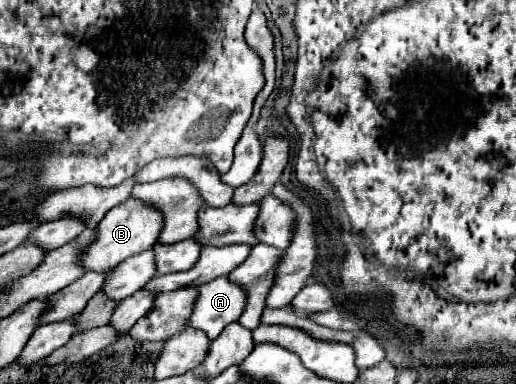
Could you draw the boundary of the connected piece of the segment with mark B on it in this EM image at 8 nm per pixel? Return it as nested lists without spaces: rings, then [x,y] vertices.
[[[128,199],[126,203],[120,203],[118,207],[112,207],[106,217],[98,223],[98,239],[86,249],[84,265],[90,271],[106,271],[122,263],[124,259],[142,253],[150,249],[158,241],[158,231],[162,229],[162,215],[154,211],[154,207],[146,207],[146,203],[140,203],[140,199]]]

